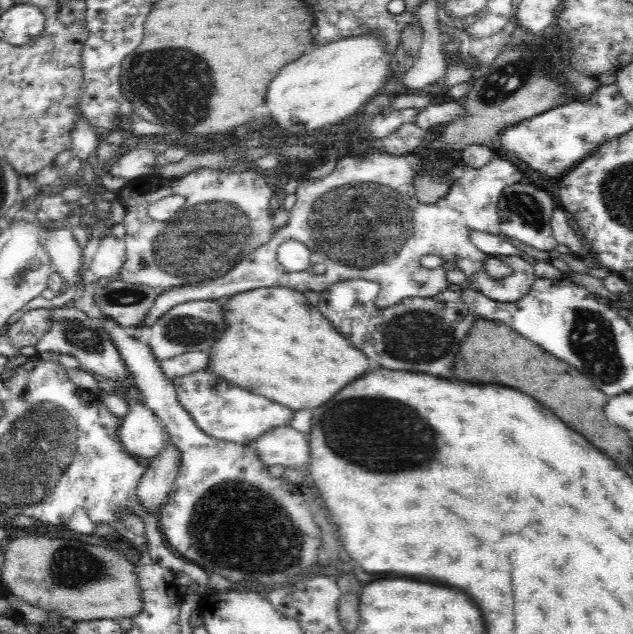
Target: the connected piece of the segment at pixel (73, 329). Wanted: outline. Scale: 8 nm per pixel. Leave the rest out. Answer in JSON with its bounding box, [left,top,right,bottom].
[35,308,133,389]

